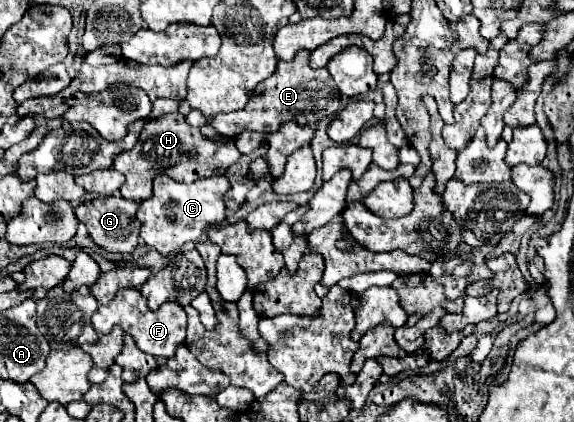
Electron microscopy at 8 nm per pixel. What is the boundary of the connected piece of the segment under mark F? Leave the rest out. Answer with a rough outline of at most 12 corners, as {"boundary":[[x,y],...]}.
{"boundary":[[119,289],[93,315],[99,335],[119,325],[141,351],[169,357],[185,341],[179,303],[151,311],[141,291]]}

